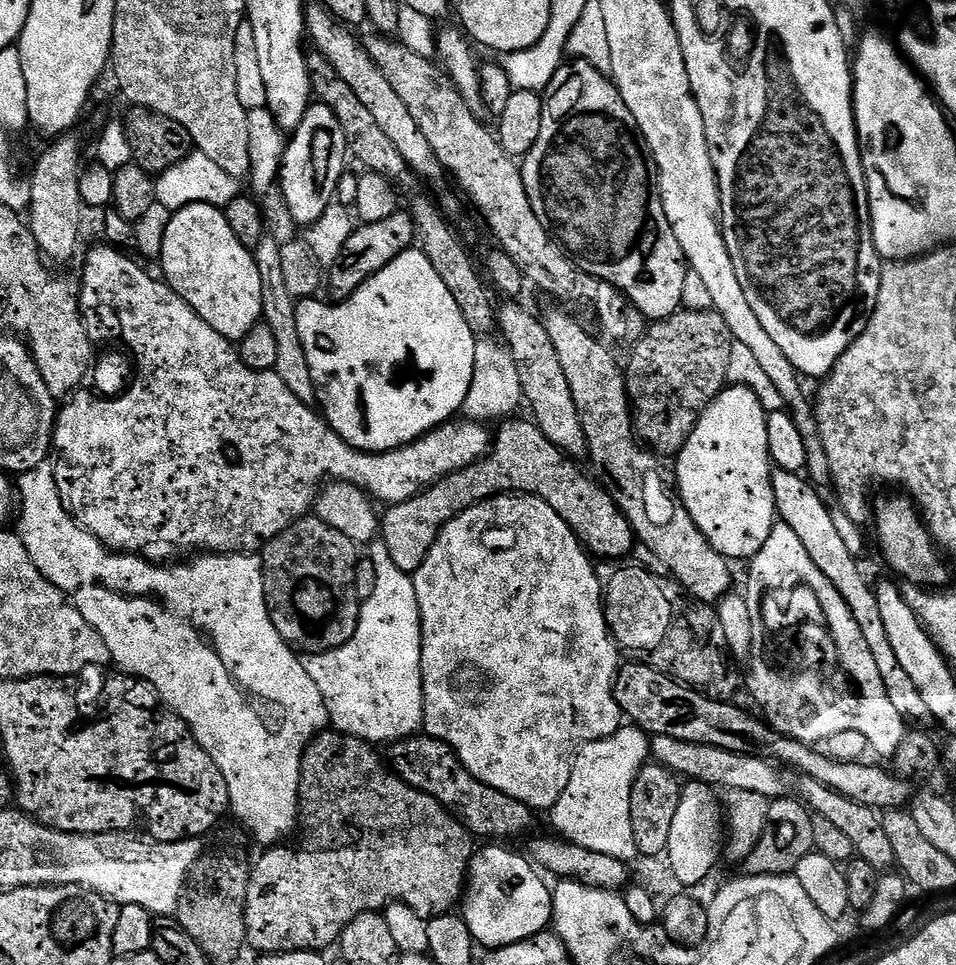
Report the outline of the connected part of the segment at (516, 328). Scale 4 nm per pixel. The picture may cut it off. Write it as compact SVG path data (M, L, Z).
M504 302L498 308L498 332L508 351L512 353L512 361L518 370L524 391L524 400L532 407L531 415L540 433L554 446L564 449L569 457L583 457L587 453L588 443L584 437L578 406L574 406L570 382L566 382L562 362L558 362L558 350L554 350L554 342L550 342L550 334L546 334L543 319L527 312L520 302Z

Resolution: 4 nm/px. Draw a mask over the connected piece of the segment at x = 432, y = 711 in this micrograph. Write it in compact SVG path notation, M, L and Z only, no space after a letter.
M505 494L502 496L494 496L490 500L483 500L478 506L474 506L470 510L466 510L458 518L454 518L442 530L442 534L434 542L434 546L426 554L426 558L422 562L422 566L412 576L414 582L414 594L418 594L418 606L420 607L420 625L422 626L422 634L424 641L422 642L422 682L424 683L424 726L423 731L427 735L432 736L435 740L446 742L456 753L460 761L466 766L466 770L470 770L470 774L474 774L484 784L488 784L494 790L502 790L502 794L510 794L510 798L514 798L518 802L522 802L527 808L533 810L551 810L558 802L558 798L562 798L562 794L566 790L566 786L570 782L570 774L572 773L573 763L585 744L601 740L607 736L613 736L614 733L622 727L622 713L618 702L616 701L616 674L622 667L621 649L612 638L611 632L608 631L608 623L604 617L604 598L605 593L602 591L602 580L596 577L596 568L591 564L589 553L586 551L580 539L572 533L572 528L564 519L554 510L554 506L550 506L541 496L531 494Z

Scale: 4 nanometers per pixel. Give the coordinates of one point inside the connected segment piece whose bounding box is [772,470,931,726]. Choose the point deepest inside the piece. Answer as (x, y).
(798, 504)

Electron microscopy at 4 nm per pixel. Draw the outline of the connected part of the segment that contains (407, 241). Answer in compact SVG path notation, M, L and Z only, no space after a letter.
M397 210L395 214L379 222L363 223L353 229L350 238L342 248L338 261L328 270L328 284L337 299L348 299L378 270L382 270L401 253L409 251L417 241L416 224L410 212Z

